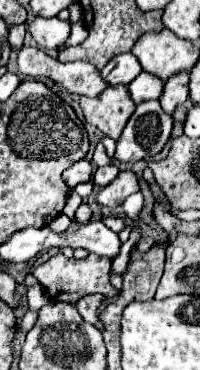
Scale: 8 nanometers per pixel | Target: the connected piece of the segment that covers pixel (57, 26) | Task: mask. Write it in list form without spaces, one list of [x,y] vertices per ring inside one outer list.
[[[34,16],[26,24],[26,28],[32,32],[38,46],[48,54],[54,54],[60,46],[64,46],[68,36],[70,36],[70,24],[62,22],[58,18],[38,18],[38,16]]]

